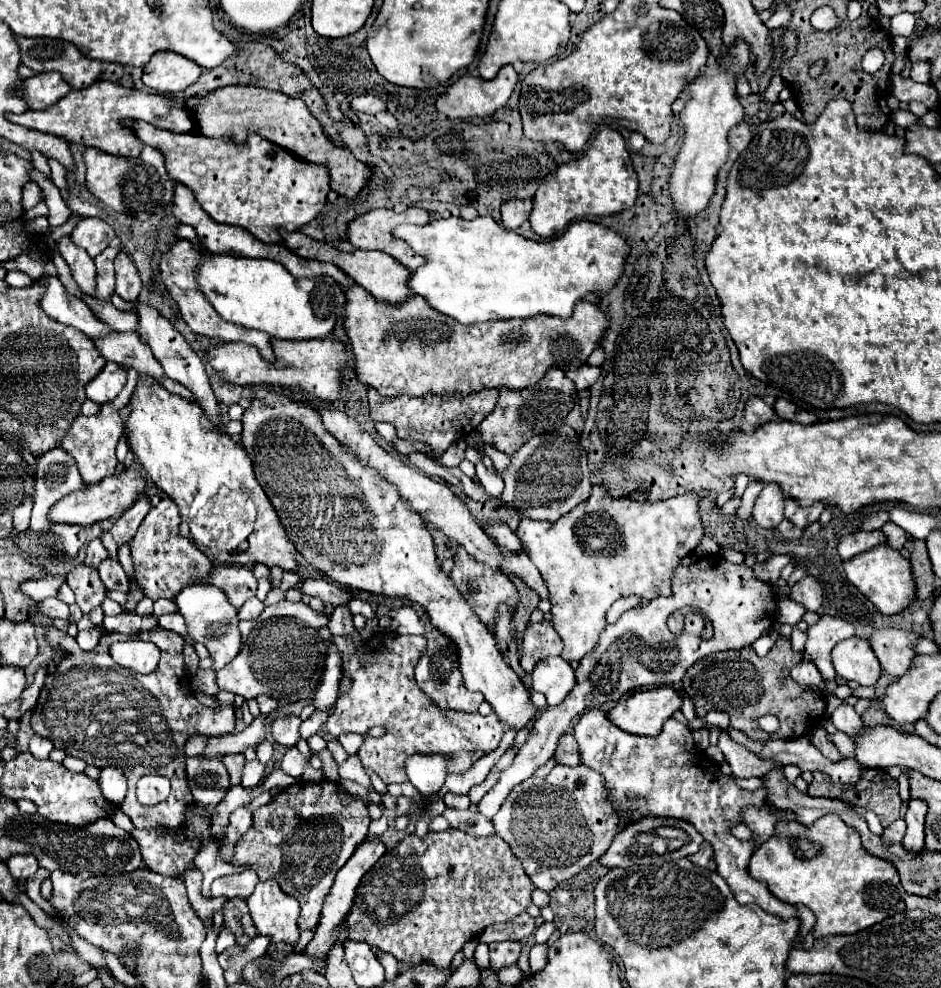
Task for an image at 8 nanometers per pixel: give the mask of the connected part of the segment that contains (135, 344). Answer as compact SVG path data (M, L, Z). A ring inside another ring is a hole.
M107 333L93 341L97 345L97 351L113 363L119 365L131 365L139 371L139 375L151 375L151 377L163 377L163 369L159 361L153 357L151 349L147 345L141 345L141 339L137 339L137 333Z

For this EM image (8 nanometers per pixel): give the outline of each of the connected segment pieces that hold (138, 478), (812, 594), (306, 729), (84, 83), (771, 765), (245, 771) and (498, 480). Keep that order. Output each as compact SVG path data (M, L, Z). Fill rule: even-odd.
M123 469L121 473L115 471L113 475L103 477L99 483L89 485L87 489L81 489L77 493L69 493L69 497L63 497L51 513L51 521L63 521L63 523L71 523L71 525L93 525L99 523L103 519L111 519L115 515L125 513L139 495L143 495L147 489L147 479L135 471L135 469Z
M807 575L805 579L801 579L799 583L793 585L789 597L793 601L801 603L807 611L817 611L823 601L823 587L819 585L819 581L815 577Z
M329 707L329 709L317 709L307 721L301 723L301 727L299 727L299 735L301 735L303 739L315 735L315 733L319 731L319 727L327 721L327 717L329 717L331 713L333 713L333 707Z
M17 37L21 63L37 73L49 73L57 71L61 77L71 85L71 89L85 89L101 75L101 61L93 61L79 53L79 49L73 43L61 41L61 39L29 39L29 37Z
M726 730L719 735L717 747L725 755L725 761L729 763L729 767L733 771L733 777L741 777L741 779L747 779L747 777L763 777L763 775L767 775L773 769L781 769L781 765L777 765L775 761L757 757L751 751L747 751L743 745L737 745L727 735Z
M257 759L255 761L245 761L241 769L241 785L245 789L255 789L261 785L265 777L265 765L261 765Z
M482 458L476 467L476 476L480 480L482 486L486 489L487 493L492 497L498 497L504 489L504 482L501 476L498 473L491 474L491 472L482 464ZM482 470L484 473L478 473L478 471Z

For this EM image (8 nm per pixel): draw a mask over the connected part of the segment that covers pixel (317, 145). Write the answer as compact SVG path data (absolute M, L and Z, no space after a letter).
M231 85L215 89L205 97L189 97L183 101L183 105L193 113L193 121L197 121L195 131L205 137L229 137L235 143L243 143L249 135L255 133L287 149L289 153L293 153L293 157L301 157L307 163L327 167L331 189L347 199L357 197L361 187L369 181L371 171L367 163L357 161L349 151L333 145L325 137L319 121L309 113L307 105L293 97L285 97L279 91Z

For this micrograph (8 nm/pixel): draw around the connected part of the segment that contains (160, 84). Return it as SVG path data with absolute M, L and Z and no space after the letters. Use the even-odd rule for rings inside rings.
M155 53L143 69L145 87L157 93L179 93L193 85L201 75L201 67L175 53Z

